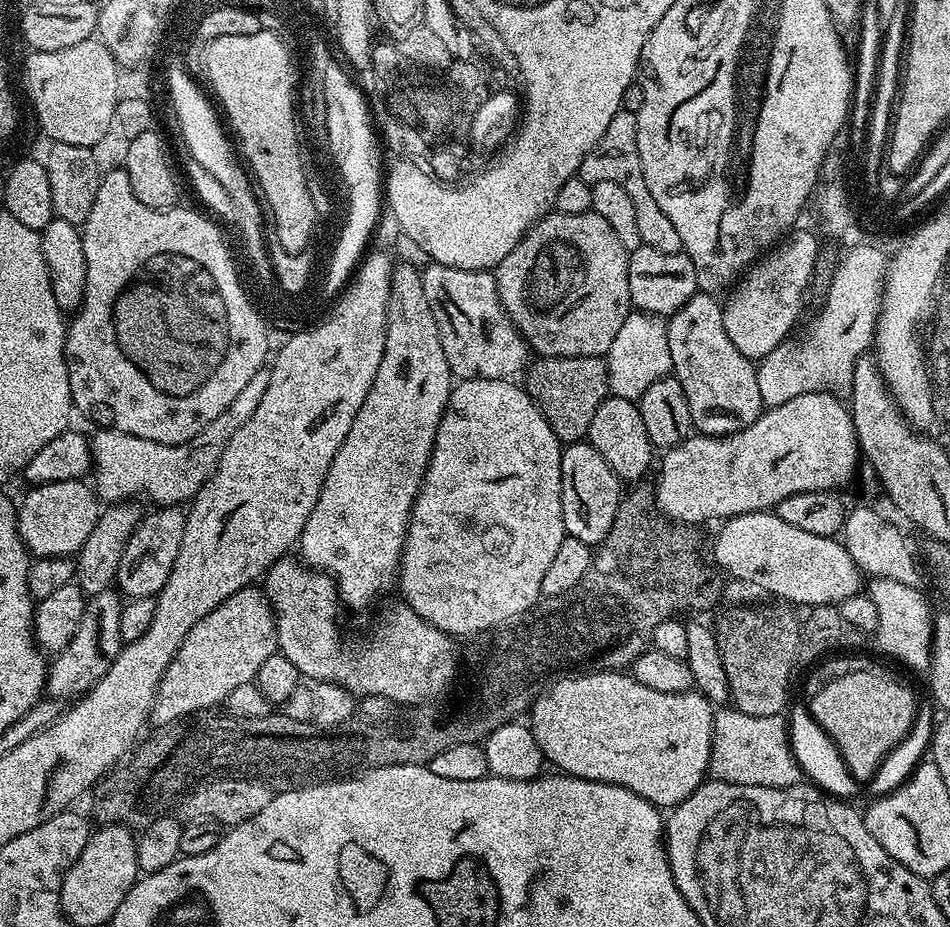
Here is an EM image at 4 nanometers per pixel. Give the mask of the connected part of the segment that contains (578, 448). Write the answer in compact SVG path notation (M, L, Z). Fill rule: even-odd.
M587 442L569 444L561 451L562 470L562 522L567 535L578 538L590 546L600 544L610 534L614 514L622 499L622 481L610 470L610 462Z

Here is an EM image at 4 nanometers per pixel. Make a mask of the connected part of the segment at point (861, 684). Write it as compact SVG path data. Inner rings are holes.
M879 671L859 672L846 674L846 678L834 678L818 694L810 697L810 709L813 718L826 730L826 734L834 742L834 746L842 754L850 774L855 778L857 785L864 786L872 780L880 764L895 747L903 742L910 732L917 712L917 697L904 684L891 680L888 676L880 676Z

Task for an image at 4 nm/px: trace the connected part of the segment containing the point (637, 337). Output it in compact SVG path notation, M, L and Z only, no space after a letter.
M629 314L626 322L622 322L622 330L618 330L618 338L614 338L606 354L606 363L611 395L639 401L643 392L650 390L658 378L672 372L667 323L647 314Z

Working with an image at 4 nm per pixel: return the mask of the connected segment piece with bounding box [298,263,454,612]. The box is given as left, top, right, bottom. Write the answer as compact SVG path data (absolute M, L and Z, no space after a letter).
M397 263L392 269L386 350L382 350L378 374L350 434L330 462L322 494L298 541L303 563L332 577L343 607L356 612L397 587L412 507L424 485L434 438L454 387L420 273L412 264Z

